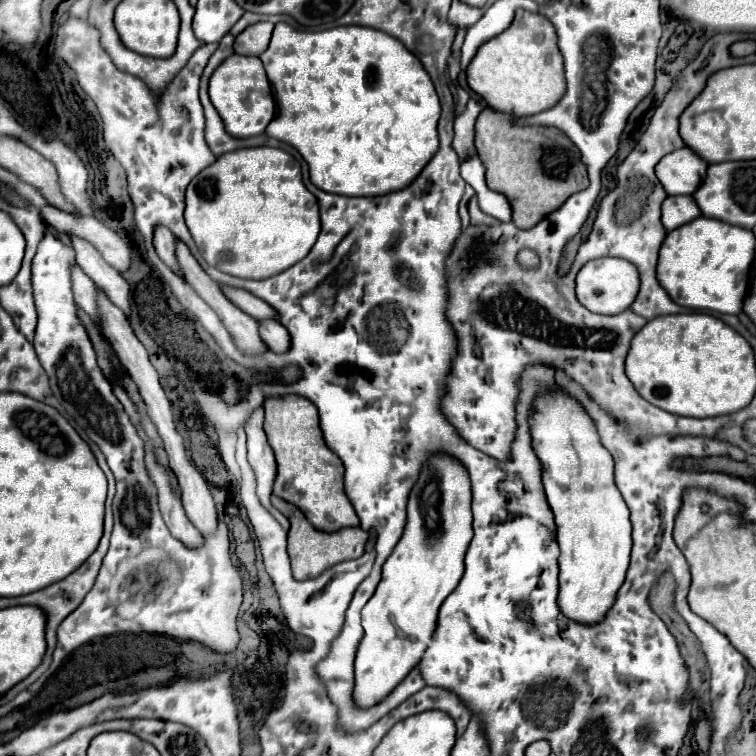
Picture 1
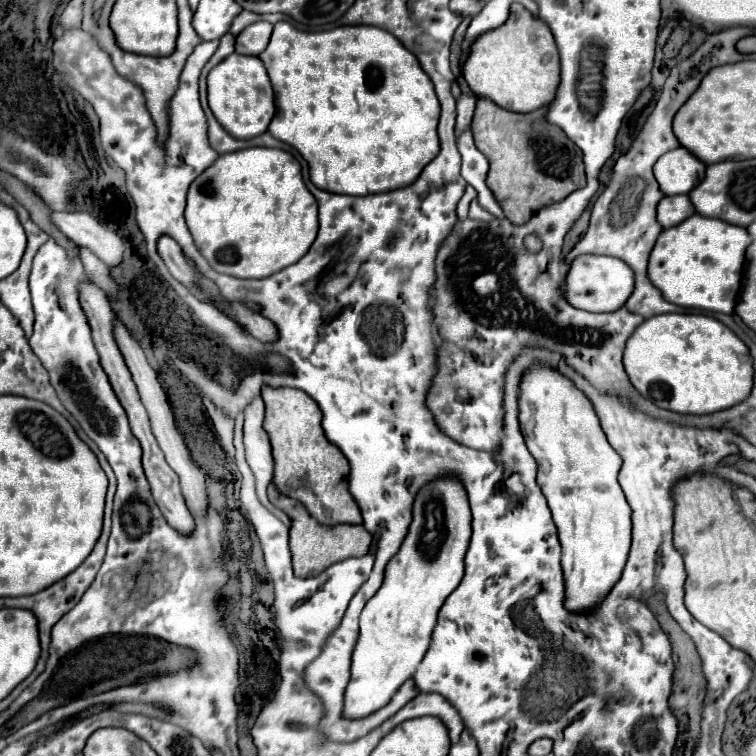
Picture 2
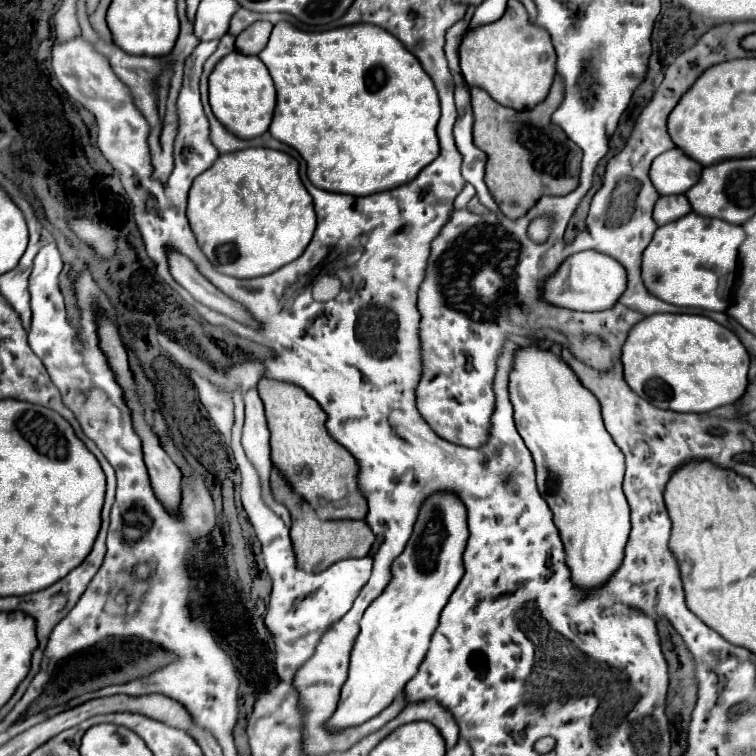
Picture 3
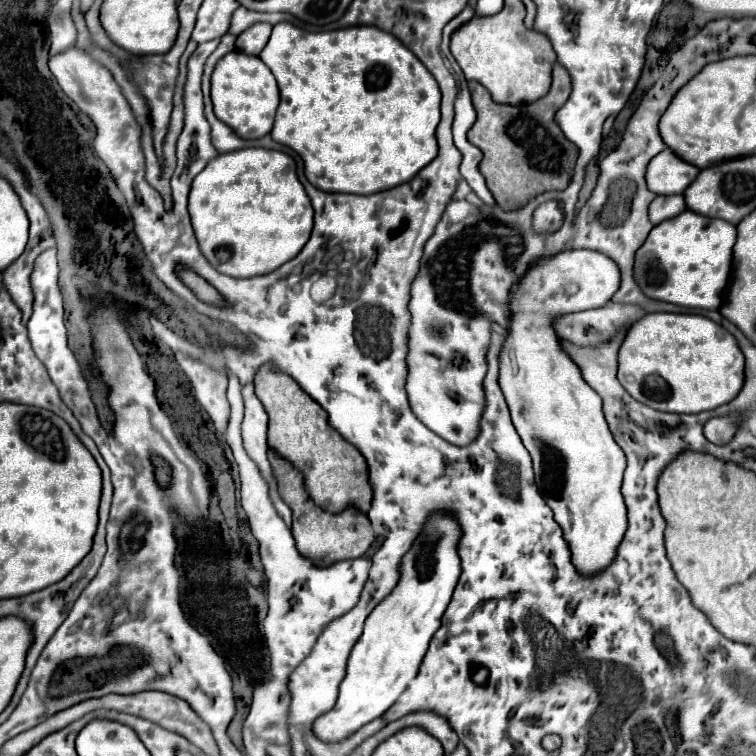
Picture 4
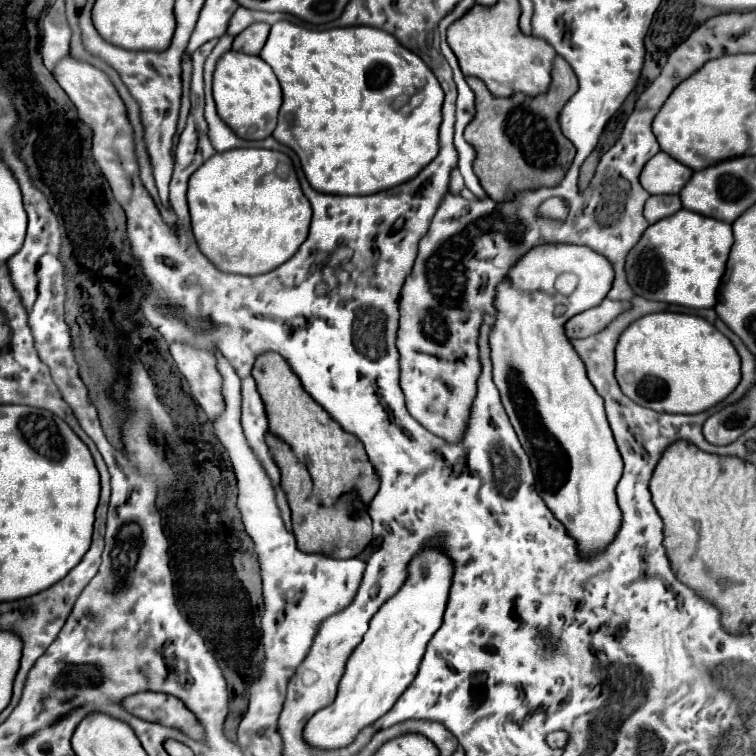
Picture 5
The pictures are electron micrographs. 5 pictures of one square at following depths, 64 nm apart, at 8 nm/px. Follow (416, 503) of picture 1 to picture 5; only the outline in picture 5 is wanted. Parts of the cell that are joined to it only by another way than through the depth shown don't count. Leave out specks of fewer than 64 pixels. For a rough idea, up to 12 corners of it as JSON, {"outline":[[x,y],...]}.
{"outline":[[434,538],[372,616],[334,704],[304,728],[348,746],[416,678],[454,576]]}

